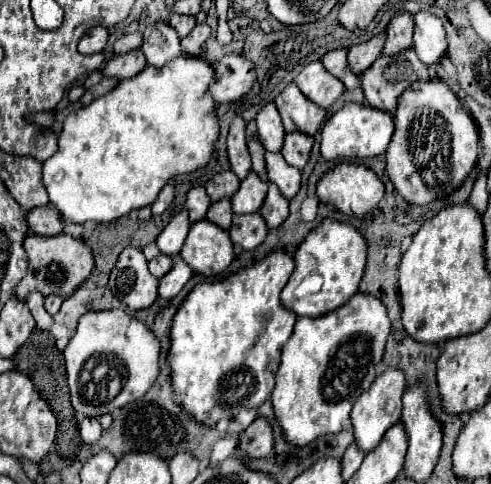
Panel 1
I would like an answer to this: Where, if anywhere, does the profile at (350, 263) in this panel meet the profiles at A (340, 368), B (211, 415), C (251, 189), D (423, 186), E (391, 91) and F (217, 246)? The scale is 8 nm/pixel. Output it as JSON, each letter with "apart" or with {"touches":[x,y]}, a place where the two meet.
{"A":{"touches":[329,311]},"B":{"touches":[284,286]},"C":"apart","D":"apart","E":"apart","F":"apart"}

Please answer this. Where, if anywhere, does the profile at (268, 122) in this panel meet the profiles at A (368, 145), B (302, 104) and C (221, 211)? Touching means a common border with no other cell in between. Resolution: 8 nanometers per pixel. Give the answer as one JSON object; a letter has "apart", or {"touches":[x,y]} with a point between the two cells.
{"A":"apart","B":{"touches":[280,116]},"C":"apart"}

